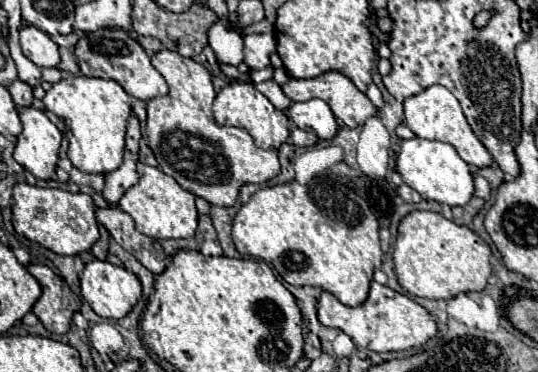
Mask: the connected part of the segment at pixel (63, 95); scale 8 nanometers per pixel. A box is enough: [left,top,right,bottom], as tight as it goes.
[42,76,132,174]

